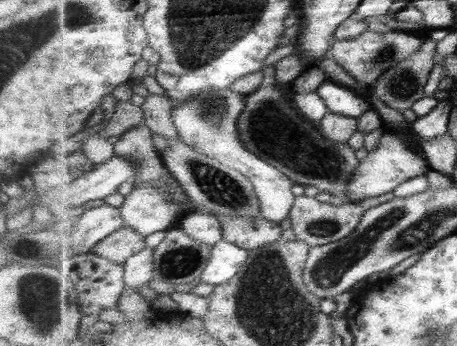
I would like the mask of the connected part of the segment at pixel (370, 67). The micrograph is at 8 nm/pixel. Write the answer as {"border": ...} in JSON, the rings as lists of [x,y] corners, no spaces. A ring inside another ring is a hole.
{"border":[[[366,31],[356,39],[335,42],[330,49],[329,56],[336,60],[355,80],[364,83],[367,87],[372,87],[382,73],[390,69],[390,66],[394,67],[399,61],[413,56],[424,42],[424,38],[418,38],[409,32],[374,33],[374,31]]]}

